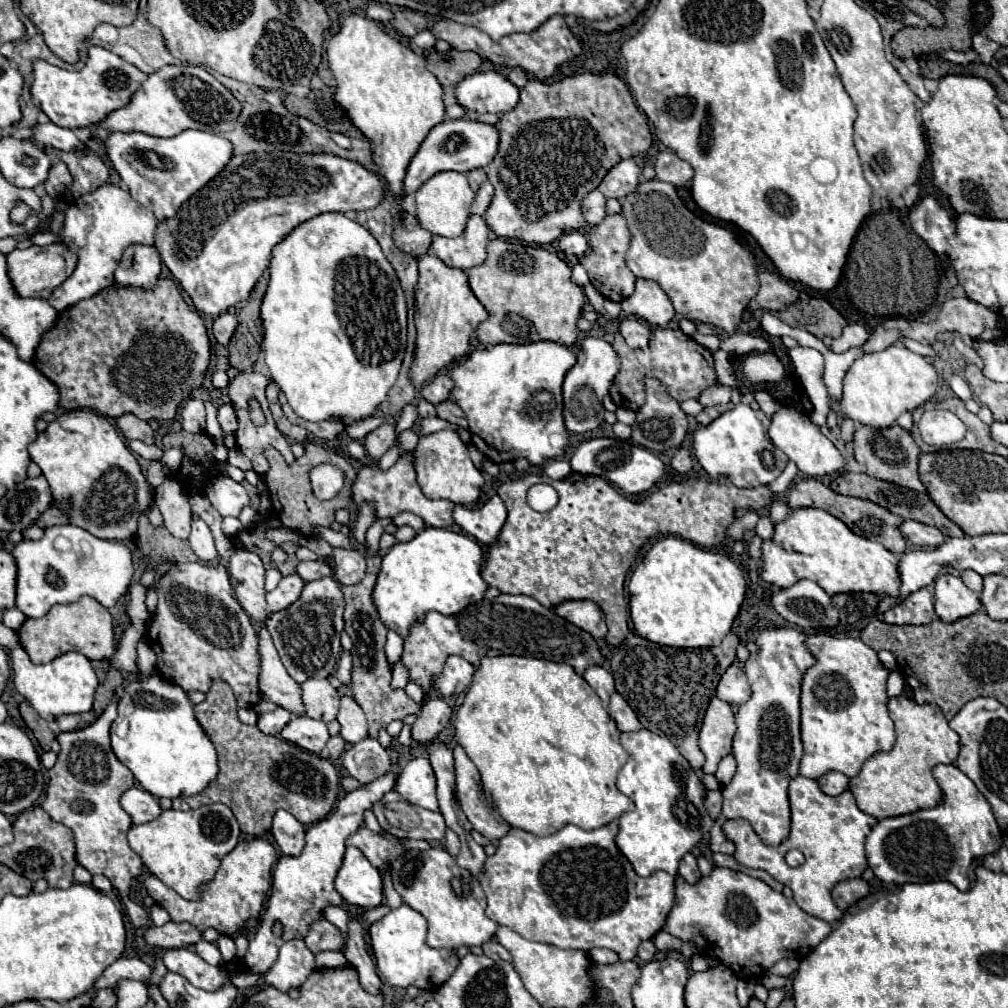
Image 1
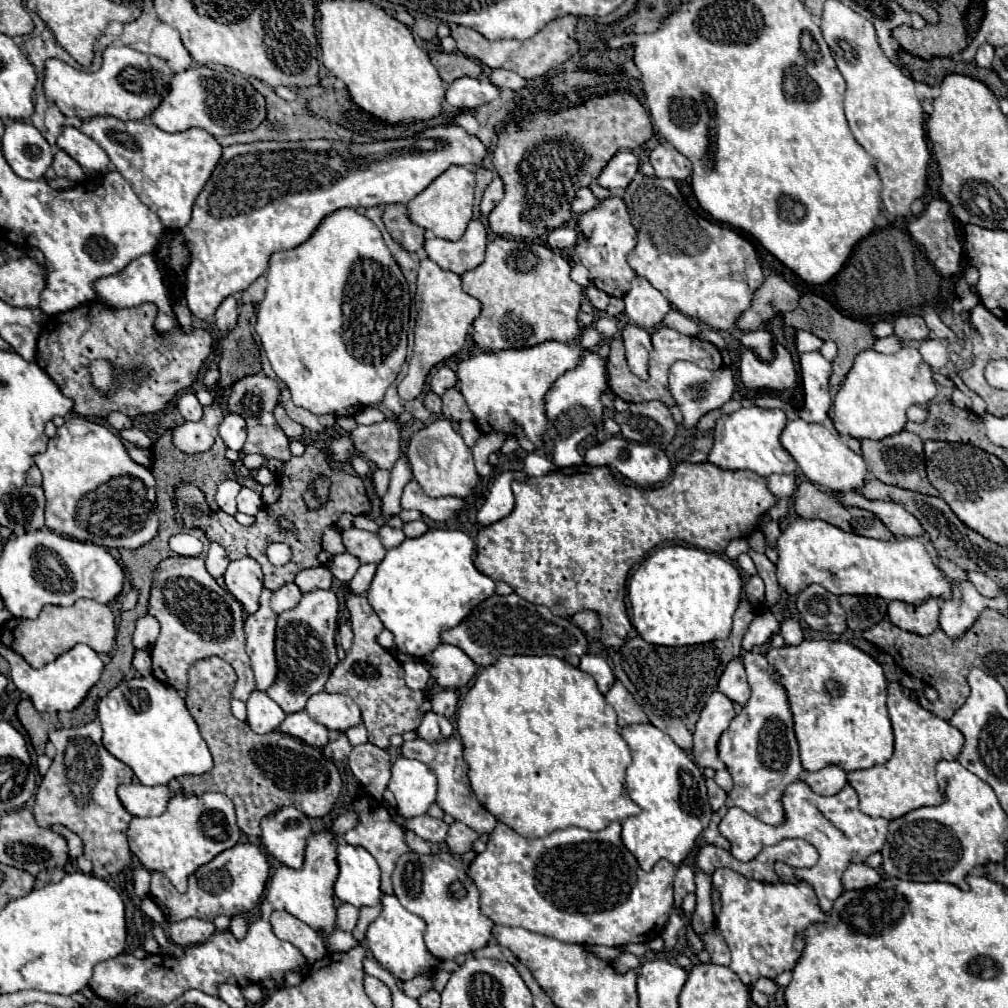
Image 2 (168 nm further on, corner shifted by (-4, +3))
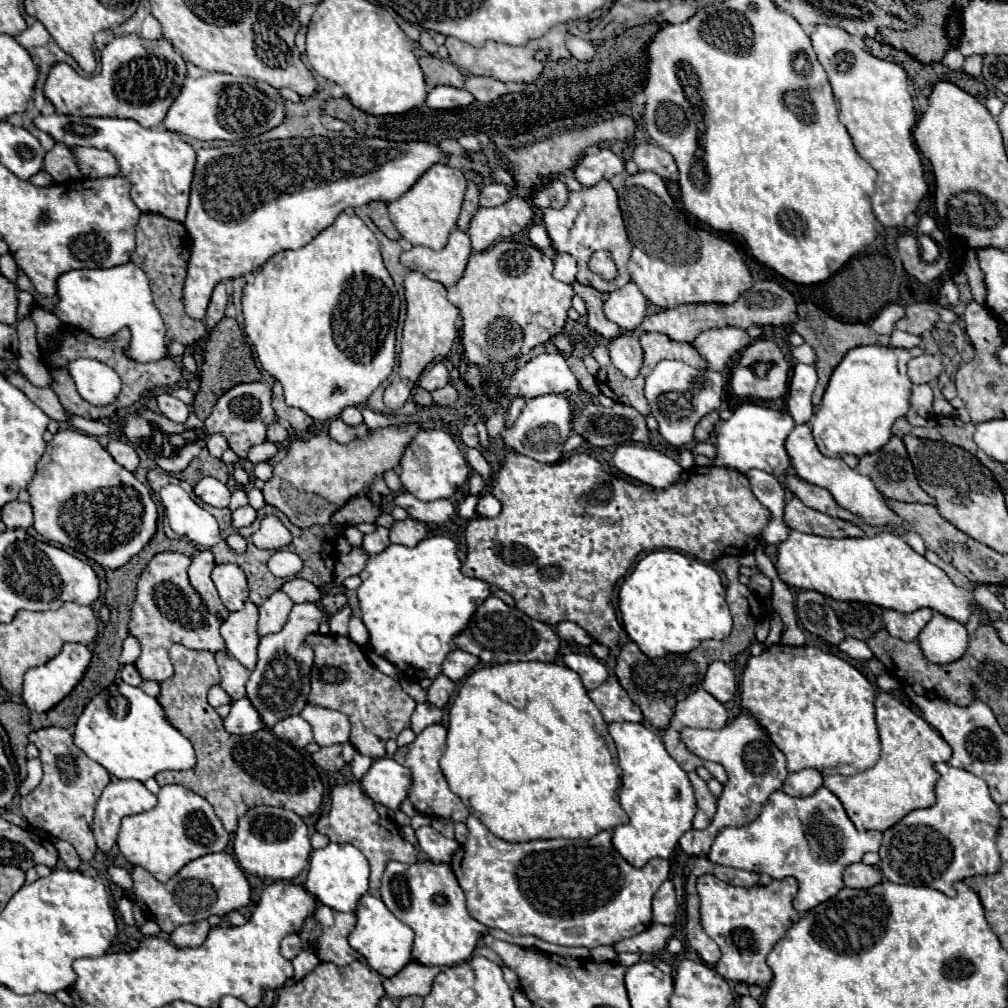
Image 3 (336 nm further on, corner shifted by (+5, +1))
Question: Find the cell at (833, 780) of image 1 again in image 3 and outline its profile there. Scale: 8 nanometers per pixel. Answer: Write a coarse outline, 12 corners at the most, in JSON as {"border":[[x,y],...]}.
{"border":[[816,769],[788,773],[780,791],[792,797],[812,795],[822,787]]}

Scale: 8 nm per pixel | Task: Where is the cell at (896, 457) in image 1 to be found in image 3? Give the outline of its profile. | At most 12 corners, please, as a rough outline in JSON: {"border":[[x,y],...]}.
{"border":[[892,437],[856,469],[904,503],[936,501],[918,485],[902,439]]}

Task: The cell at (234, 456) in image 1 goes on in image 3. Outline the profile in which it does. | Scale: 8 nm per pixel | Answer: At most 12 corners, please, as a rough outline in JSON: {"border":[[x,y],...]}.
{"border":[[270,441],[250,449],[252,463],[270,461],[278,447]]}

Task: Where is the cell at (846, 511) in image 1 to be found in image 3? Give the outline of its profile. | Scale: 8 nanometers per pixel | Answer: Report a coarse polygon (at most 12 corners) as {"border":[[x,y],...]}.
{"border":[[792,497],[784,523],[820,537],[862,537],[850,521],[834,519]]}

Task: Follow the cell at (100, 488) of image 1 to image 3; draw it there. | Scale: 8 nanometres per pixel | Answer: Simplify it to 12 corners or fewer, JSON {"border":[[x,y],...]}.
{"border":[[58,431],[34,529],[104,569],[156,531],[150,489],[96,437]]}

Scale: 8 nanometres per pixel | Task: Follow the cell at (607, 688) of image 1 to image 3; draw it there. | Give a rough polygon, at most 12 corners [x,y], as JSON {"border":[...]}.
{"border":[[568,653],[564,665],[576,671],[588,691],[596,689],[608,671],[592,655]]}

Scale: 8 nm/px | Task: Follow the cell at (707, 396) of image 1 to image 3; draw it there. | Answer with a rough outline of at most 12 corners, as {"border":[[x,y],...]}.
{"border":[[660,361],[644,395],[674,447],[718,411],[724,377]]}

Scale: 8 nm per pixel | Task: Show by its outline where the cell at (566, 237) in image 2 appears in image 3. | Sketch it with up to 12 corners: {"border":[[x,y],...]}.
{"border":[[538,217],[528,227],[528,237],[542,251],[552,245]]}

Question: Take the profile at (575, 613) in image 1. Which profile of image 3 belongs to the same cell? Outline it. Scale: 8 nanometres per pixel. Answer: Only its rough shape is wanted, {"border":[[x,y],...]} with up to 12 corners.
{"border":[[558,623],[556,635],[564,641],[588,645],[592,639],[576,623]]}

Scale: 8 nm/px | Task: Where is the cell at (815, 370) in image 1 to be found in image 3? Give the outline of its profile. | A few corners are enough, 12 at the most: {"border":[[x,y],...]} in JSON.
{"border":[[796,363],[788,411],[796,423],[814,415],[812,391],[818,375],[812,365]]}

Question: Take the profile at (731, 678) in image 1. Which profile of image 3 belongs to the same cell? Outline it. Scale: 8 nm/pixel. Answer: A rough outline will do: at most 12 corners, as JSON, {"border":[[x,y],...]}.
{"border":[[726,663],[706,669],[702,687],[720,703],[736,693],[736,677]]}

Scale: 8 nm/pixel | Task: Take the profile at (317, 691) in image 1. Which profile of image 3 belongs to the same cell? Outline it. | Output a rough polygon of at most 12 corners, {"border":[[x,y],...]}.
{"border":[[306,705],[302,719],[320,747],[346,743],[348,717],[340,711]]}

